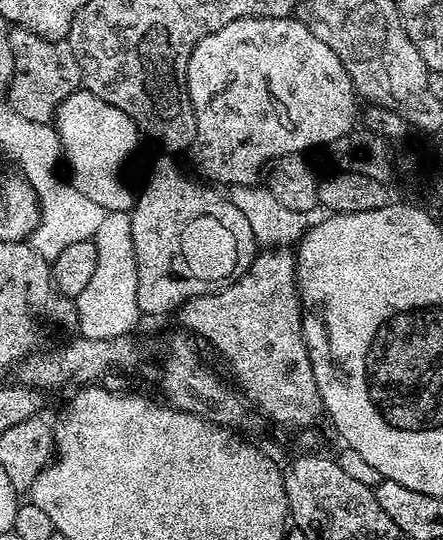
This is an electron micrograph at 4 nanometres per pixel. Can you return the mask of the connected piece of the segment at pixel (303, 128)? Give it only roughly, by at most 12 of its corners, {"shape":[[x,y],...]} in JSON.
{"shape":[[250,16],[189,58],[189,157],[215,186],[356,127],[341,58]]}

